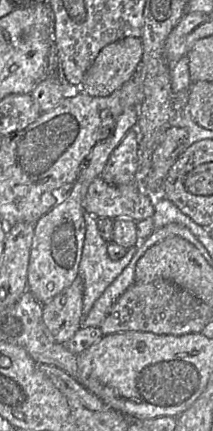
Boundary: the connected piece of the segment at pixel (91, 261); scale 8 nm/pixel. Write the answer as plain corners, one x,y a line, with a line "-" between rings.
85,212
85,239
78,275
84,284
82,315
85,317
106,288
122,273
130,263
145,239
128,249
124,257
111,260
107,254
108,243
101,237
97,219

